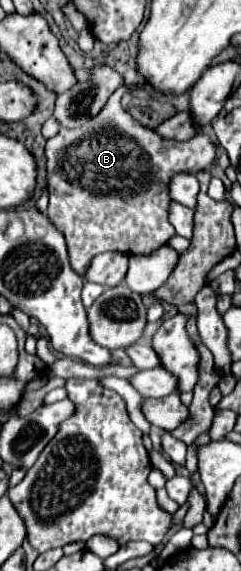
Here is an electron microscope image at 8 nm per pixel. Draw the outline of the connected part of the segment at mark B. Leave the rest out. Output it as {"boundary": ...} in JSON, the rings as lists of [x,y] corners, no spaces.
{"boundary":[[[120,88],[110,96],[108,104],[94,116],[88,124],[66,130],[62,128],[54,138],[46,142],[46,156],[48,156],[48,218],[56,228],[64,234],[68,244],[68,254],[72,268],[82,276],[88,268],[90,260],[96,254],[116,250],[122,254],[150,254],[152,250],[164,246],[172,236],[174,228],[168,222],[168,204],[170,204],[170,190],[168,182],[178,172],[190,170],[204,170],[214,164],[216,148],[210,136],[198,134],[188,142],[174,142],[162,140],[150,128],[138,124],[124,108],[120,106],[120,98],[124,92]]]}

